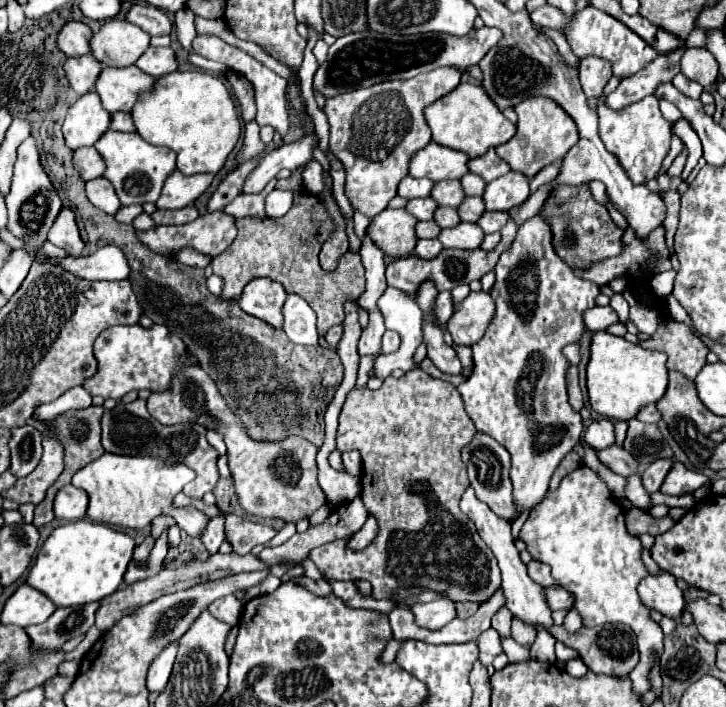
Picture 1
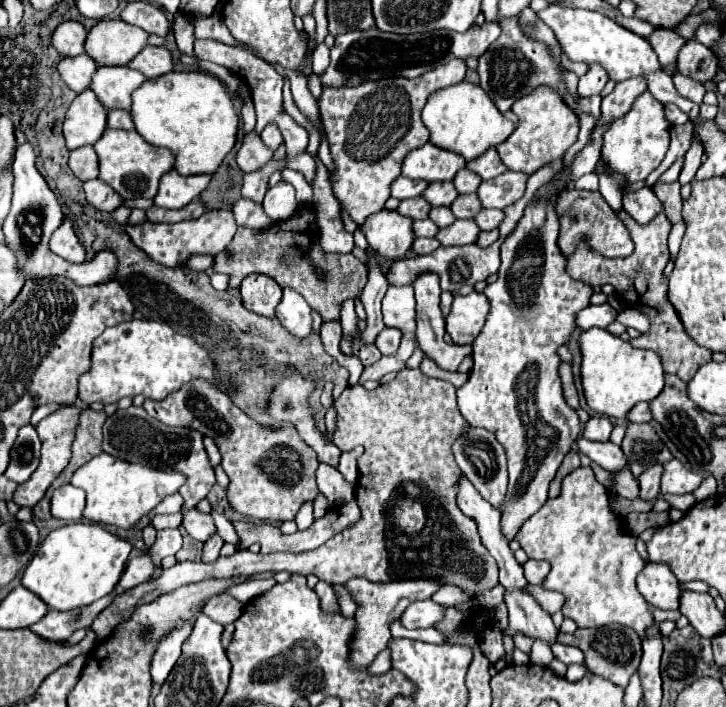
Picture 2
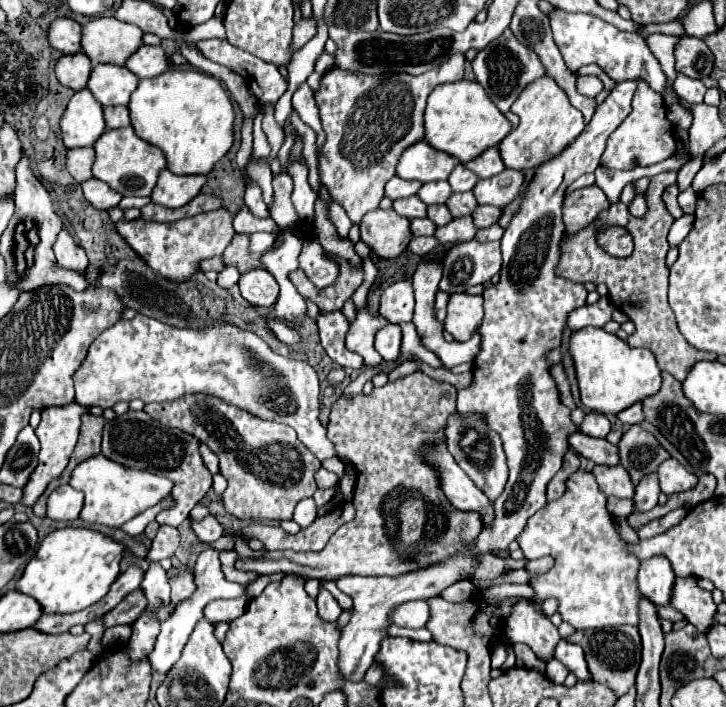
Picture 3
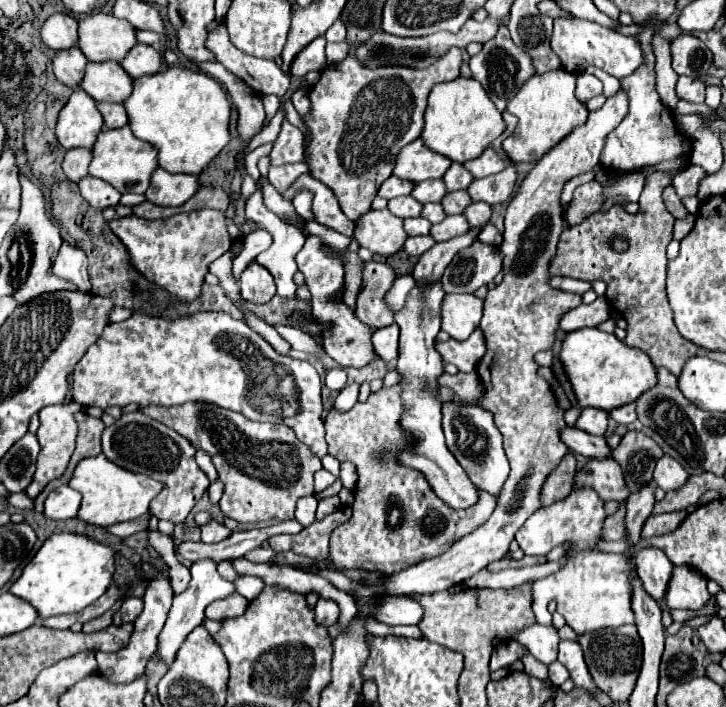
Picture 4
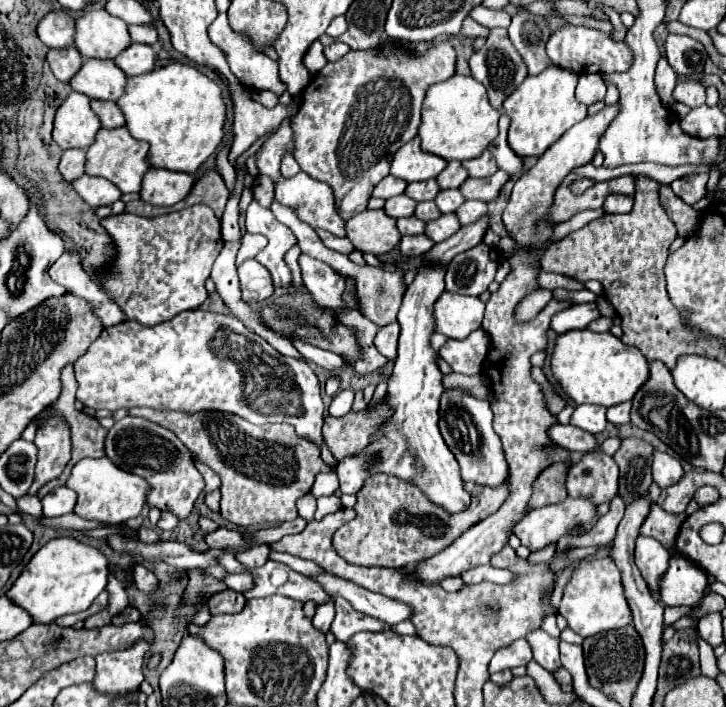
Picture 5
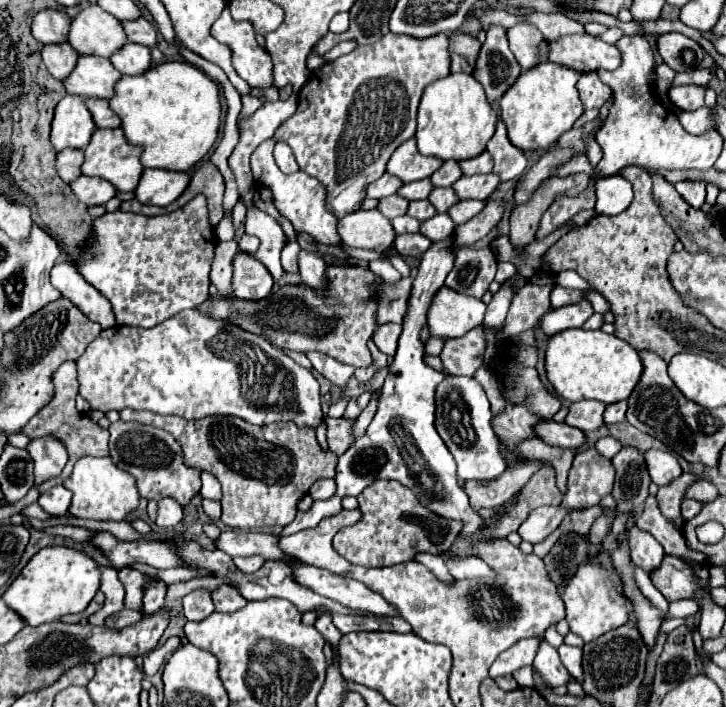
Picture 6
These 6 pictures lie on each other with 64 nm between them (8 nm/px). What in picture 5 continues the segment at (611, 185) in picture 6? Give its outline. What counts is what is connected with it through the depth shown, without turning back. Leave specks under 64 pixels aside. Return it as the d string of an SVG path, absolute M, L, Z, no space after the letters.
M610 196L604 202L604 211L606 213L628 213L632 210L634 199L631 196Z

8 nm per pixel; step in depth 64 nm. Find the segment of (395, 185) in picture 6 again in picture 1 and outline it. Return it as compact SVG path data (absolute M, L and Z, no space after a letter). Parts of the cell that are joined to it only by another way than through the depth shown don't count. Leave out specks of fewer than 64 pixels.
M406 176L400 186L398 186L398 196L402 198L428 198L430 196L430 190L432 190L434 182L428 180L428 178L412 178L412 176Z

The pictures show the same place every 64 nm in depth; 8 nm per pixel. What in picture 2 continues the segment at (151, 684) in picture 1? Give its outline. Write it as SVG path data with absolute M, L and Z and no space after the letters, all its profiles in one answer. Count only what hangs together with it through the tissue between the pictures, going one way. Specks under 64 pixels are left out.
M188 620L188 622L180 624L176 630L172 630L170 634L166 634L158 642L158 650L156 650L156 654L152 658L152 666L150 666L152 684L160 684L160 686L164 684L164 680L168 678L168 674L174 668L176 660L180 658L182 642L190 636L192 624L194 624L194 620Z

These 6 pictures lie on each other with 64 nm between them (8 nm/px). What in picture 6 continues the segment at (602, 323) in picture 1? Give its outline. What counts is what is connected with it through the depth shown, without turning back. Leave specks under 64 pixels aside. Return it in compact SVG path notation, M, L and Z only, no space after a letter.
M584 300L584 302L578 302L578 304L570 304L570 306L562 306L562 308L556 308L552 312L546 312L540 318L540 328L548 336L554 336L554 334L568 330L568 328L582 328L582 324L592 314L594 314L592 304Z

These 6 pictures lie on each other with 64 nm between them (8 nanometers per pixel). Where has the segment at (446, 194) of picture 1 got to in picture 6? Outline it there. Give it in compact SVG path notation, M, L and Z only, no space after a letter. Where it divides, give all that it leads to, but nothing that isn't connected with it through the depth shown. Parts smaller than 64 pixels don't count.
M424 178L424 180L418 180L418 182L410 182L410 184L404 184L402 188L400 188L400 196L404 196L404 198L408 198L408 200L424 200L424 198L428 198L430 196L430 192L432 192L432 182L428 180L428 178Z

